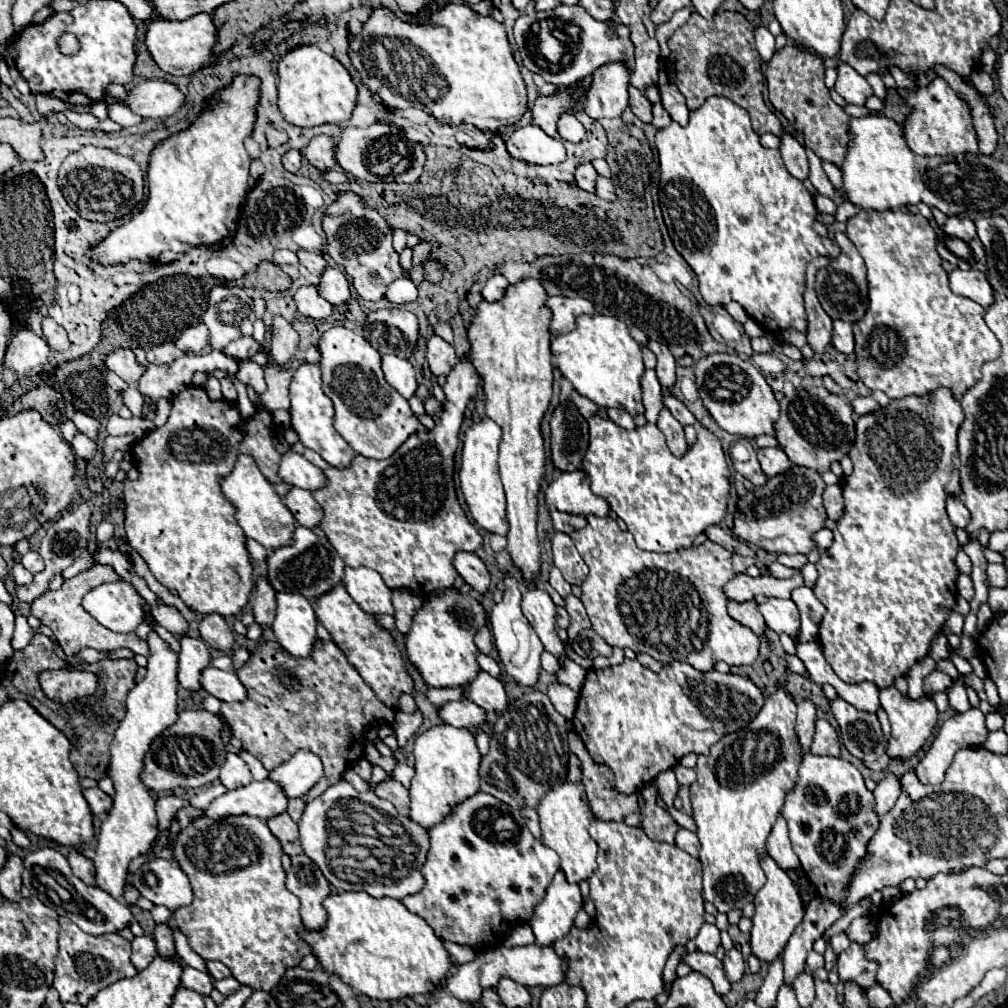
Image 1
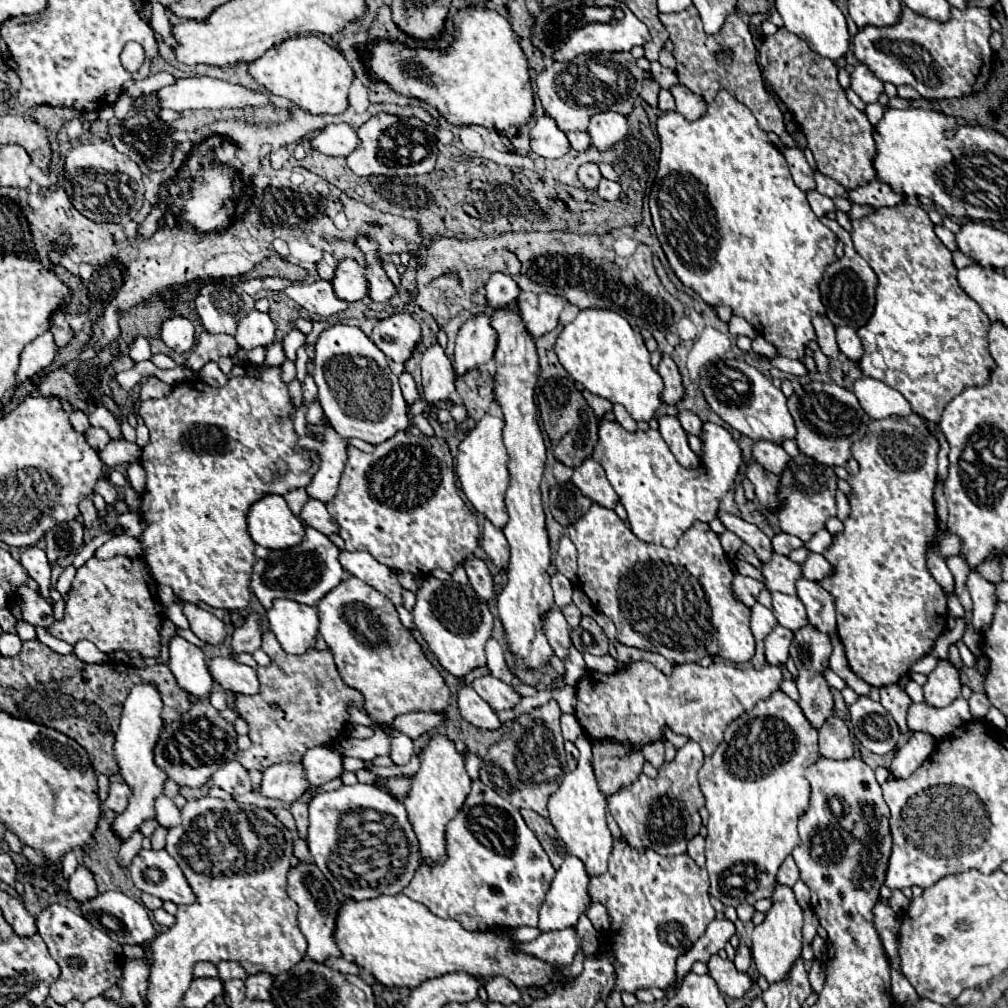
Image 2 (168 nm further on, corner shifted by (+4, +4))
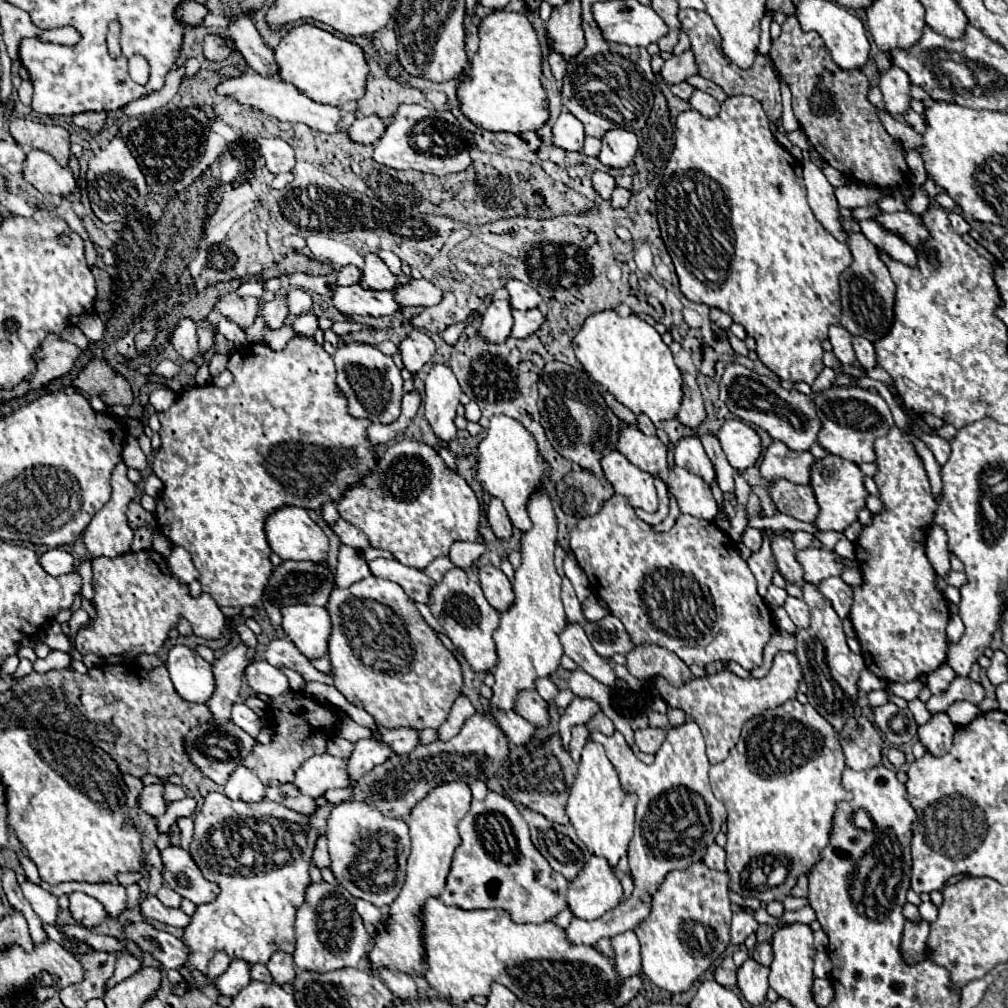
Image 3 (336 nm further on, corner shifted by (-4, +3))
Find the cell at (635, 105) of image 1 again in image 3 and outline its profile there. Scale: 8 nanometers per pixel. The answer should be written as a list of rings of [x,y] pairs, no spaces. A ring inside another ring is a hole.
[[[685,51],[679,57],[667,59],[661,67],[661,77],[663,77],[665,85],[669,85],[669,87],[685,81],[687,77],[691,77],[695,73],[697,73],[697,65],[695,65],[695,59],[693,59],[691,51]]]

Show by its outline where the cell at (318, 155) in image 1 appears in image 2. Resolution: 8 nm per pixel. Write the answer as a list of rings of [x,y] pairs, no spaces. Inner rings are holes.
[[[329,124],[311,142],[313,148],[317,148],[327,156],[349,156],[359,146],[357,128],[349,124]]]

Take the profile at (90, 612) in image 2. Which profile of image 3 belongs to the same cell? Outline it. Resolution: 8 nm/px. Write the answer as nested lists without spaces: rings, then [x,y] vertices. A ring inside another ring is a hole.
[[[157,551],[125,553],[119,557],[93,559],[93,599],[95,619],[89,627],[77,631],[75,643],[81,655],[95,653],[99,657],[121,655],[125,651],[133,655],[157,653],[168,638],[177,617],[185,617],[195,635],[203,639],[221,639],[225,629],[225,615],[213,603],[213,599],[201,593],[197,599],[189,597],[189,587],[175,581],[163,555]]]

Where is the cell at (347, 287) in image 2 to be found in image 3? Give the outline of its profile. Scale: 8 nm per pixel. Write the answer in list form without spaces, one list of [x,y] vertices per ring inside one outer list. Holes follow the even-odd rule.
[[[369,253],[363,259],[365,259],[365,265],[361,269],[361,285],[365,289],[385,291],[385,289],[395,287],[397,277],[385,267],[385,263],[375,253]]]

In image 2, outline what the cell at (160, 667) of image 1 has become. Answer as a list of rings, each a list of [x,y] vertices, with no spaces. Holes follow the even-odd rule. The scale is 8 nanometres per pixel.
[[[139,684],[139,686],[133,686],[133,690],[129,692],[123,712],[121,712],[121,724],[119,724],[119,732],[115,736],[115,752],[113,754],[119,764],[123,780],[133,788],[133,796],[129,800],[127,810],[123,814],[119,814],[113,822],[113,830],[121,840],[129,838],[147,818],[155,818],[153,804],[163,794],[163,784],[167,780],[167,774],[153,760],[153,750],[157,744],[159,732],[163,728],[161,710],[163,710],[163,702],[161,702],[157,688],[153,684]]]

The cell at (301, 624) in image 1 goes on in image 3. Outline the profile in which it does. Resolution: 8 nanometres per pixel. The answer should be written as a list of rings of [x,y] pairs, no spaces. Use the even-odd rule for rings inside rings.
[[[285,605],[281,607],[281,615],[283,631],[305,657],[315,659],[327,653],[331,619],[325,607]]]

